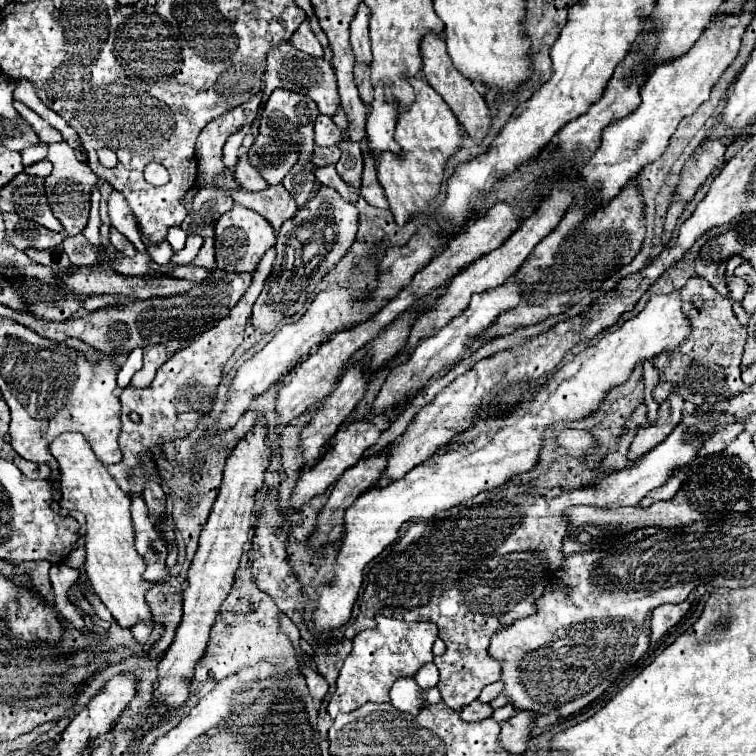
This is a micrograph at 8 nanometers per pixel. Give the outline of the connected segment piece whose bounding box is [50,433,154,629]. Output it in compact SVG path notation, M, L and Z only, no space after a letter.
M62 433L52 445L52 455L60 463L60 507L78 509L86 515L86 573L100 601L110 609L122 629L132 629L138 621L152 623L152 611L146 603L146 591L154 583L142 577L146 561L134 547L134 529L130 519L132 501L118 489L106 467L96 459L80 433Z

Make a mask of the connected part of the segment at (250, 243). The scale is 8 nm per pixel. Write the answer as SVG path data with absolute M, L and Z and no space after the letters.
M234 205L216 225L216 267L228 273L252 273L274 241L276 235L264 217L242 205Z

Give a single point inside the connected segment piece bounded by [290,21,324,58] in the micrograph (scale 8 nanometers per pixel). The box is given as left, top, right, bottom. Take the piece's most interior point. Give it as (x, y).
(304, 40)

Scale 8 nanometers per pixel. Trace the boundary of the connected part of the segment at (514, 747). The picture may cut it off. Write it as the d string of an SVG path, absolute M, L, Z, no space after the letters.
M518 711L514 717L504 721L502 731L500 731L500 745L508 753L524 753L530 741L530 731L536 717L538 717L536 713Z

